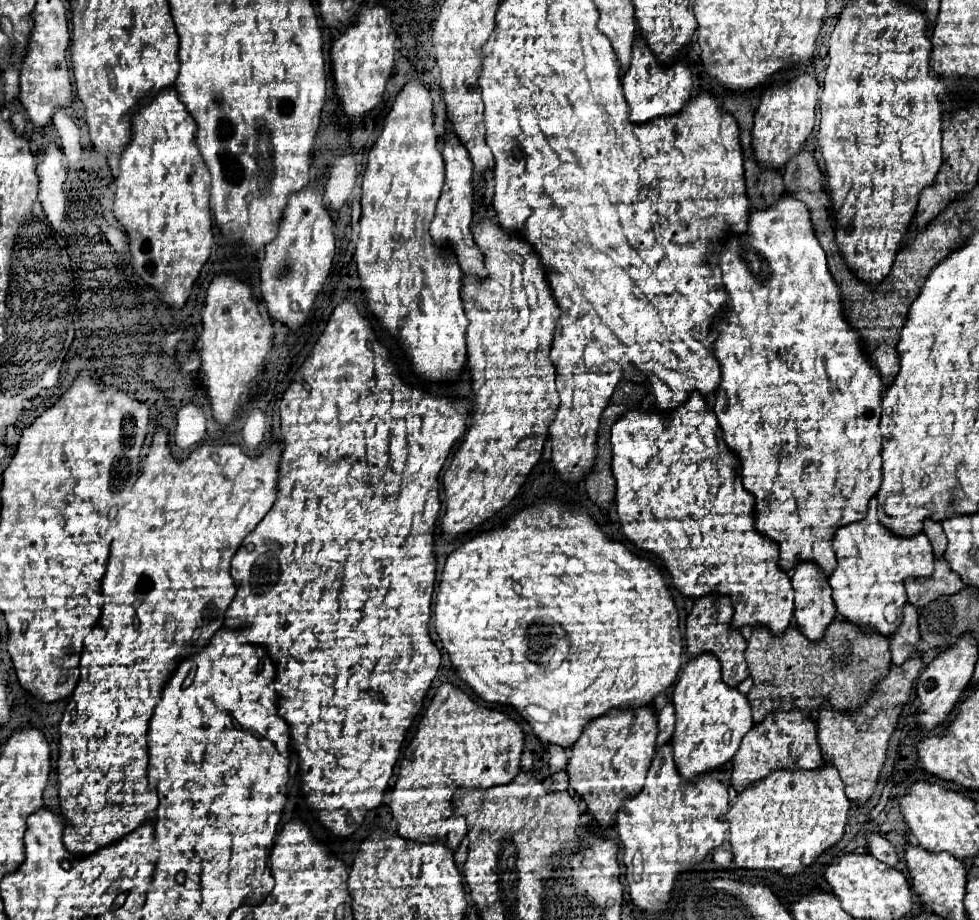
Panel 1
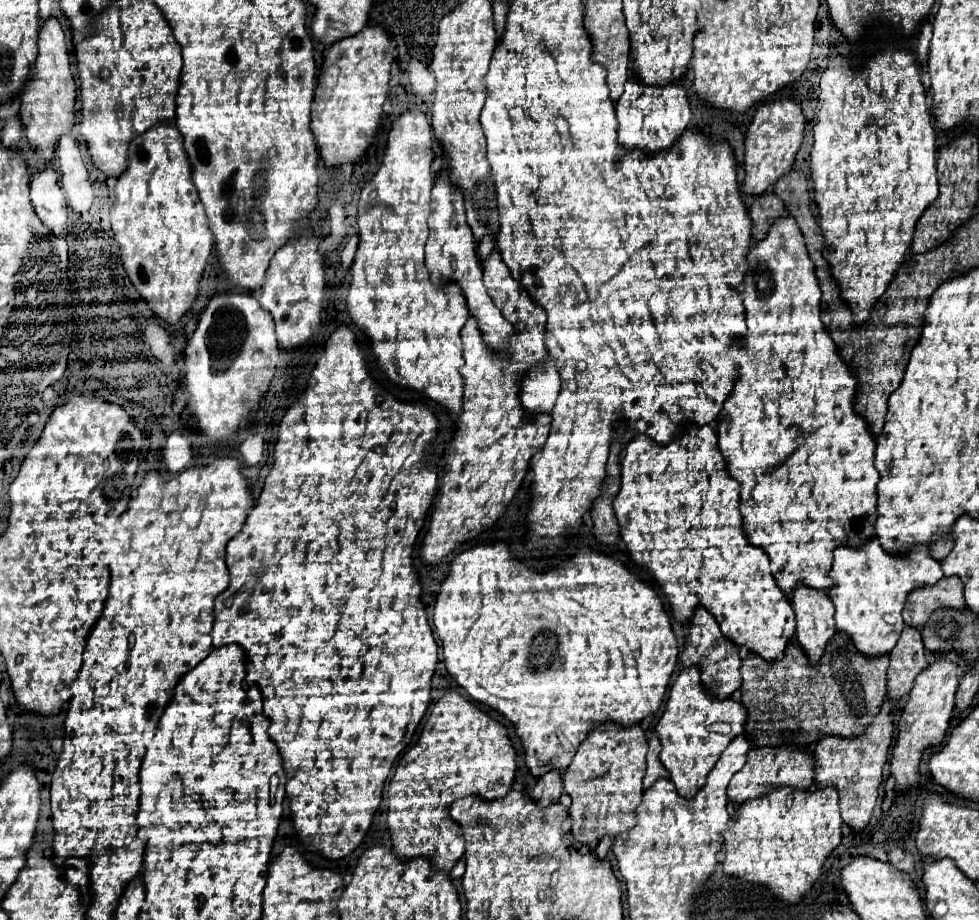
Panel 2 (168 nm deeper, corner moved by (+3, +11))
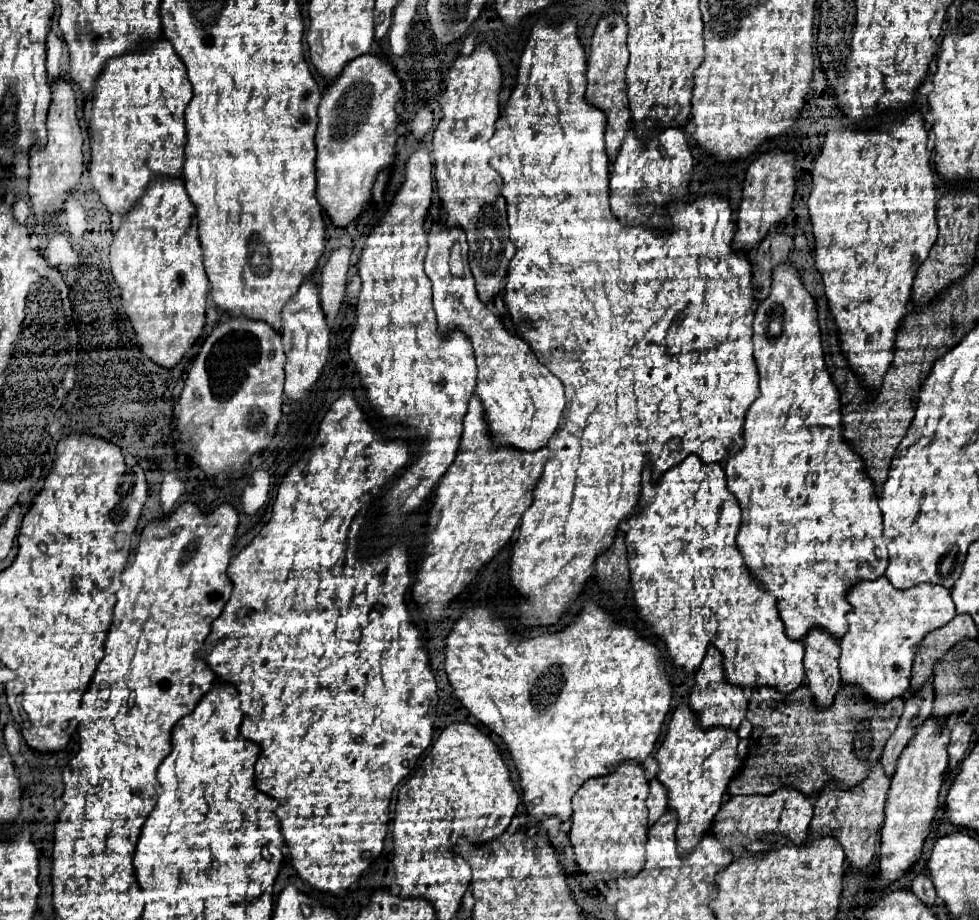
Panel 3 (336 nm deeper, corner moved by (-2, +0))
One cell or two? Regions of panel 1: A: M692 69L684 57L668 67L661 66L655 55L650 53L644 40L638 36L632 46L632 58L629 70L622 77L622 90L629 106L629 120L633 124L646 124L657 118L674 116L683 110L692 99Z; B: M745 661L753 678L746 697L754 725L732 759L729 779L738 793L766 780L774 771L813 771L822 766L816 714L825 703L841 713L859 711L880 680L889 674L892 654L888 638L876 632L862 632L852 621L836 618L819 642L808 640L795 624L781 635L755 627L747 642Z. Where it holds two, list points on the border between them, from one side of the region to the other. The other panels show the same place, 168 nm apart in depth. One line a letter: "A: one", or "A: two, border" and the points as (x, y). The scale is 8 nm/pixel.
A: one
B: two, border (814, 718), (796, 709), (788, 711), (779, 710), (769, 713), (759, 723), (754, 725)

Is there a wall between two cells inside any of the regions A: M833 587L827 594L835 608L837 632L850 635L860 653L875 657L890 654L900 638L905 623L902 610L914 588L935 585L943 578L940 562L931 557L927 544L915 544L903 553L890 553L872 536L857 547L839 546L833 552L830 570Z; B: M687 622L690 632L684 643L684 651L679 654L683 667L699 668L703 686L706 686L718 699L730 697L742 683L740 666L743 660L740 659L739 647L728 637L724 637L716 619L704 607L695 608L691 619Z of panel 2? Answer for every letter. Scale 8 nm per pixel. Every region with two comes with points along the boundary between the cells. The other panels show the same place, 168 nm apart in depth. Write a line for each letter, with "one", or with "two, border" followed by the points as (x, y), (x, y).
A: one
B: one

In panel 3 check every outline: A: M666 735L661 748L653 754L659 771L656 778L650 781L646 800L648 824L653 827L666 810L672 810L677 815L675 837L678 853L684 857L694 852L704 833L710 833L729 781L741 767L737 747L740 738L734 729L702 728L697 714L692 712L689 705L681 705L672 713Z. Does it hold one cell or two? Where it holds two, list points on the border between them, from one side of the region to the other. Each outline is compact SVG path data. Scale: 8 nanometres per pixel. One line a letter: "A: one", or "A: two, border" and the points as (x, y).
A: two, border (655, 779), (664, 786), (666, 807), (668, 809)

